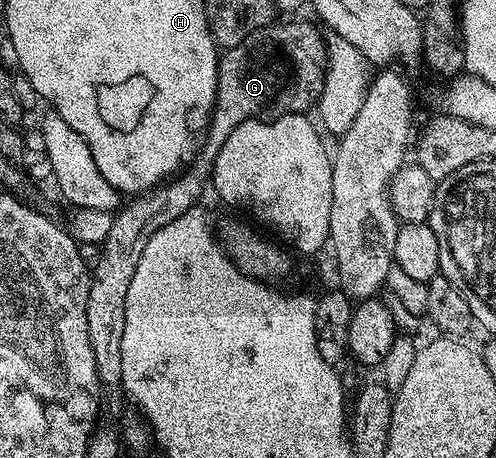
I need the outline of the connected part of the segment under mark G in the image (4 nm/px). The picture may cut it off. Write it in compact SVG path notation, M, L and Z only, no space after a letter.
M287 21L284 25L279 25L280 23L272 23L261 27L257 31L253 31L251 37L246 37L241 43L237 43L237 47L226 50L220 56L219 59L219 78L217 79L217 95L215 96L215 109L211 113L211 120L208 121L205 130L205 136L201 141L201 148L198 150L197 156L190 162L189 167L182 170L181 176L178 179L168 180L166 183L142 194L136 196L134 199L122 206L115 213L115 218L113 219L113 227L109 227L109 233L104 239L101 248L98 250L99 262L93 265L93 272L91 273L91 286L89 287L89 299L87 300L87 306L85 307L85 319L89 319L89 343L93 347L93 359L97 363L97 375L99 376L100 382L104 386L115 385L118 386L121 382L121 335L125 335L125 299L127 298L127 292L129 291L129 283L133 279L133 275L137 271L137 263L141 263L141 255L145 251L145 243L149 243L149 239L153 239L153 235L157 231L161 231L161 227L165 227L165 223L173 223L173 219L177 219L181 215L185 215L185 211L196 208L199 196L203 193L203 184L206 186L208 184L209 178L211 176L211 168L215 165L215 160L217 155L221 151L221 147L225 143L225 139L229 139L229 135L233 135L233 131L241 123L246 121L270 121L276 117L284 117L290 113L301 113L306 114L308 112L307 108L314 106L319 100L321 91L323 90L323 80L327 74L327 43L324 34L319 34L320 26L318 24L310 25L307 21Z

